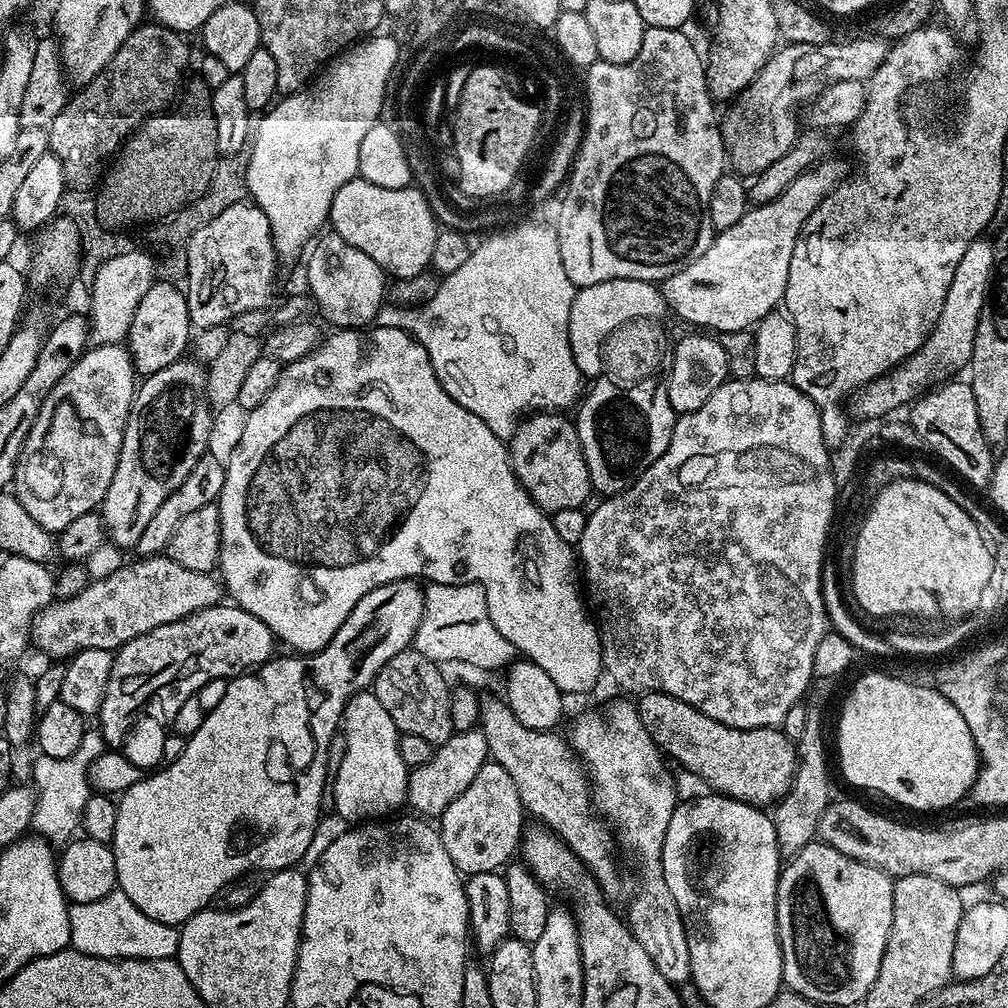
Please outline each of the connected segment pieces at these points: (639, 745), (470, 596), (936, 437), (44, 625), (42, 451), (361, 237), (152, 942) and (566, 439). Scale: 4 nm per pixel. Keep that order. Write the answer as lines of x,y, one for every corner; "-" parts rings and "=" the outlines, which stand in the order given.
616,700
604,716
600,712
584,712
572,724
572,729
566,732
566,739
572,745
573,752
580,758
585,772
588,773
590,787
594,797
595,807
601,816
612,825
618,844
632,855
636,863
636,889
628,900
626,923
632,929
634,938
642,942
642,950
650,954
650,962
658,966
658,974
666,978
674,986
688,984
692,978
690,970
690,946
688,935
682,922
682,914
678,910
678,902
674,902
674,894
670,894
670,886
666,886
666,878
662,870
662,842
666,842
666,826
670,826
670,814
674,814
678,803
676,784
668,773
666,757
654,738
642,726
640,709
635,703
628,700
=
434,584
424,588
422,622
418,622
414,651
437,662
461,660
484,672
507,669
514,659
514,649
488,616
484,590
478,584
=
960,378
949,379
931,390
925,391
915,401
910,408
911,424
914,430
918,430
922,434
927,447
931,450
933,448
945,460
943,463
961,481
967,482
973,489
984,490
987,489
988,480
992,477
994,452
979,426
974,390
971,389
968,382
956,379
=
167,554
133,561
101,580
93,579
75,596
57,599
43,608
32,619
31,643
52,656
48,658
71,658
87,648
112,652
158,626
178,622
191,612
221,603
222,584
215,575
186,570
=
123,343
89,347
74,367
48,391
20,447
11,491
46,531
58,534
74,518
95,512
118,466
124,428
138,391
138,373
=
357,178
334,194
328,214
331,231
350,242
350,246
358,246
362,254
370,254
389,277
412,280
432,263
438,221
416,186
386,190
386,186
374,186
=
119,890
106,894
106,898
98,898
98,902
82,902
72,904
68,910
70,918
71,947
82,954
90,954
93,959
106,958
107,960
171,960
178,950
180,928
175,924
156,922
147,914
142,914
130,898
=
556,410
533,411
517,423
516,433
507,441
518,482
528,491
529,498
549,514
571,507
582,508
594,492
575,423
564,416
567,415

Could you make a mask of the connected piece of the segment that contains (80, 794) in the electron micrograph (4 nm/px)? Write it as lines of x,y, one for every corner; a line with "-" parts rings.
85,731
82,746
70,758
50,758
37,755
32,764
32,780
36,794
35,823
79,825
80,815
90,795
88,766
106,751
103,735
99,731

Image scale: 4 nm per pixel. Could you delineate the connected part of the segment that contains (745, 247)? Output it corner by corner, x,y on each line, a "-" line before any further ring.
825,158
798,178
794,178
794,182
786,186
784,193
774,198
774,202
749,207
747,214
738,222
734,222
734,226
724,232
716,232
706,254
702,254
682,270
670,274
670,278
663,280
664,301
668,303
671,315
676,315
688,324
697,324
700,327
697,329
711,330
716,334
748,330
759,324
760,319
772,312
784,299
786,278
790,274
790,258
804,230
804,223
841,184
839,162

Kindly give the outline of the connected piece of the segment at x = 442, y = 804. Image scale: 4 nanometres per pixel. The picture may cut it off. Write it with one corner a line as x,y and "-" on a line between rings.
478,730
456,732
433,751
430,762
422,762
422,766
409,771
407,807
424,818
440,817
446,806
450,806
470,782
474,782
474,774
478,774
489,760
486,738

